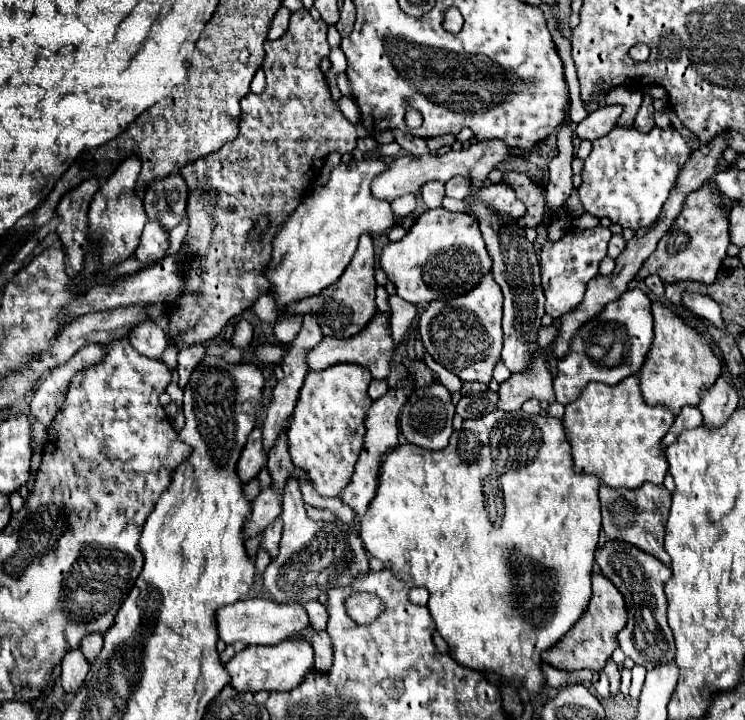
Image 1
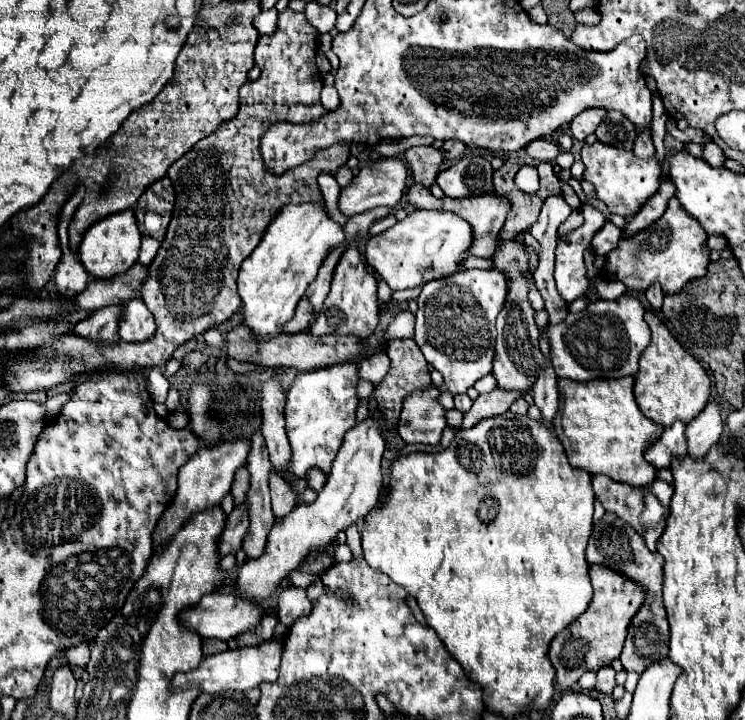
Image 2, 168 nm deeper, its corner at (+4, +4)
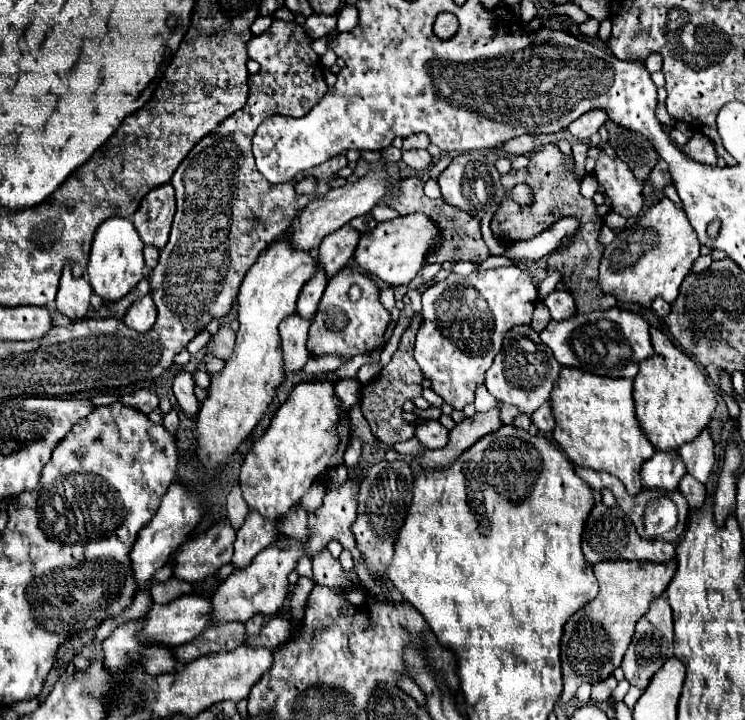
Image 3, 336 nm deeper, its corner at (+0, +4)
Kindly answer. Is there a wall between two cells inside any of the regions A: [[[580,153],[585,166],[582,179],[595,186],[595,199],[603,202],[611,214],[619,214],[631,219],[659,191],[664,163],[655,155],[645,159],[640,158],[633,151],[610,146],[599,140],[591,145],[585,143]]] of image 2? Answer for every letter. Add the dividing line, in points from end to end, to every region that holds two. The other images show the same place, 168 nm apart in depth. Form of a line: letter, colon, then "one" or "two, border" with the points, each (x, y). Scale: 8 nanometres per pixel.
A: one

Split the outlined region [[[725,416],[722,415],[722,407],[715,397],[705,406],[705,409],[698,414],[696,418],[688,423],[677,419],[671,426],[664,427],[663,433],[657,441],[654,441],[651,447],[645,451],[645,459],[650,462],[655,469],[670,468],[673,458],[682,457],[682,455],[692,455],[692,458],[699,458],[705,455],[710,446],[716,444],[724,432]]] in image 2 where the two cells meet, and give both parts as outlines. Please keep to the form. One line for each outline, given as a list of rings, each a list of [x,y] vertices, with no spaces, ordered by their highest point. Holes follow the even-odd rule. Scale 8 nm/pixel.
[[[713,397],[705,409],[687,423],[685,436],[692,458],[702,457],[710,446],[719,441],[724,432],[724,420],[721,403]]]
[[[677,419],[671,426],[664,427],[660,438],[645,451],[647,462],[655,469],[668,469],[673,458],[686,455],[688,453],[686,426],[686,422]]]

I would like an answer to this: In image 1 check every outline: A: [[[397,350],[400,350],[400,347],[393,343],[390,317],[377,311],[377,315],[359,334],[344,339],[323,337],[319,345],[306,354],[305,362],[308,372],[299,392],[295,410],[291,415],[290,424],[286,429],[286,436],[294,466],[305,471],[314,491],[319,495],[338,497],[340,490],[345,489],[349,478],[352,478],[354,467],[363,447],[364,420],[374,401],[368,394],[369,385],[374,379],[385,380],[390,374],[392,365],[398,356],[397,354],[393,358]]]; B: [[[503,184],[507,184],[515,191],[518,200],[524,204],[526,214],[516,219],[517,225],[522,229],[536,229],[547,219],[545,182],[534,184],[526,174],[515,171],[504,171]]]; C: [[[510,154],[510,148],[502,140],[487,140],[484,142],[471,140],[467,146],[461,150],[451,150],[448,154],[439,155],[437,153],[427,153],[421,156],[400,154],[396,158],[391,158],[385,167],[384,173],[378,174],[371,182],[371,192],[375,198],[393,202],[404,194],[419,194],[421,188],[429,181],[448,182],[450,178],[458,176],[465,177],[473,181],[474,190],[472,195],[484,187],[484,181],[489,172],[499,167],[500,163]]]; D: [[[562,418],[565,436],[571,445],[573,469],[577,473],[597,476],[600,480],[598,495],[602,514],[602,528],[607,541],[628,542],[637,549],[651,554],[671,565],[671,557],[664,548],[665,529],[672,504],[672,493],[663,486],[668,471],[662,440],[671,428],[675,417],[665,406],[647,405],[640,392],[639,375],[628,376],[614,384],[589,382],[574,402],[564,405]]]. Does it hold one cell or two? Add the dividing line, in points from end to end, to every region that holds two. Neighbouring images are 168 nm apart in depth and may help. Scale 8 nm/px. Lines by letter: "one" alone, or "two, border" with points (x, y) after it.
A: two, border (308, 371), (311, 369), (324, 369), (334, 363), (357, 363), (366, 368), (374, 378)
B: one
C: one
D: two, border (600, 483), (602, 482), (615, 488), (635, 488), (645, 482), (662, 485)

